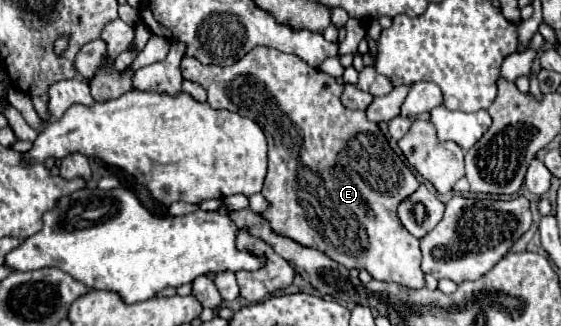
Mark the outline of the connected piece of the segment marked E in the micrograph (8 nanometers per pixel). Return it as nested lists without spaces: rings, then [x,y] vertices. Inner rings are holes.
[[[258,46],[254,50],[250,50],[242,60],[238,60],[234,66],[204,66],[194,58],[184,56],[182,58],[182,76],[184,80],[192,80],[198,82],[206,92],[208,92],[208,104],[214,110],[230,110],[230,112],[238,112],[254,122],[258,122],[262,126],[262,130],[266,132],[266,140],[268,140],[268,174],[264,180],[264,188],[262,188],[262,196],[268,200],[268,210],[262,212],[262,218],[266,218],[270,222],[270,228],[276,234],[286,234],[286,238],[294,238],[294,242],[308,246],[308,248],[316,248],[320,252],[324,252],[326,256],[330,256],[332,260],[336,260],[338,264],[346,266],[346,268],[356,268],[356,270],[366,270],[374,280],[380,282],[394,282],[406,288],[422,288],[424,282],[424,272],[420,268],[422,262],[422,254],[420,254],[420,240],[414,238],[400,222],[398,218],[398,202],[402,202],[402,198],[408,198],[410,194],[414,194],[414,190],[418,190],[420,182],[416,180],[416,176],[408,170],[408,166],[400,160],[400,156],[396,156],[396,152],[390,148],[386,136],[382,134],[382,130],[378,128],[376,122],[370,122],[366,118],[364,112],[358,110],[348,110],[342,106],[340,102],[340,94],[344,90],[344,82],[338,78],[332,78],[328,74],[322,74],[322,70],[310,68],[306,66],[306,62],[302,62],[298,56],[294,54],[284,54],[280,50],[274,48],[264,48]]]

